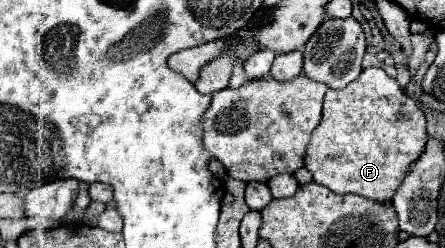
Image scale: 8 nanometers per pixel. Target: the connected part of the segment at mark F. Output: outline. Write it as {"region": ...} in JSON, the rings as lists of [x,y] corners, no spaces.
{"region":[[[365,68],[361,76],[341,90],[327,90],[323,104],[323,120],[313,130],[311,142],[305,154],[305,168],[313,174],[313,180],[337,194],[359,194],[377,202],[387,202],[393,198],[397,184],[405,178],[409,164],[425,148],[425,112],[419,102],[409,98],[403,88],[391,78],[383,68]]]}

